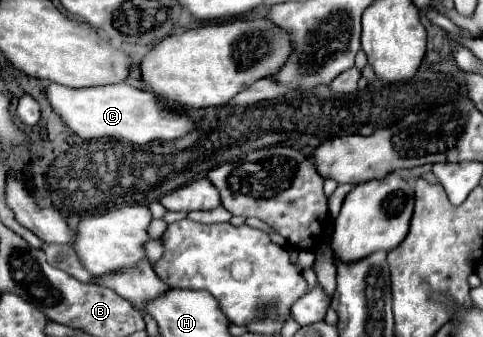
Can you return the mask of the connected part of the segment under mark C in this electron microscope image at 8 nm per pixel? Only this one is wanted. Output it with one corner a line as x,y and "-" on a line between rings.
50,83
46,89
46,99
50,107
58,113
58,117
82,139
98,139
98,137
118,137
132,143
150,143
156,139
168,141
170,137
182,137
192,129
192,121
184,115
170,111
156,95
150,91
142,91
130,87
126,83
102,85
102,87
86,87
72,89
64,85

